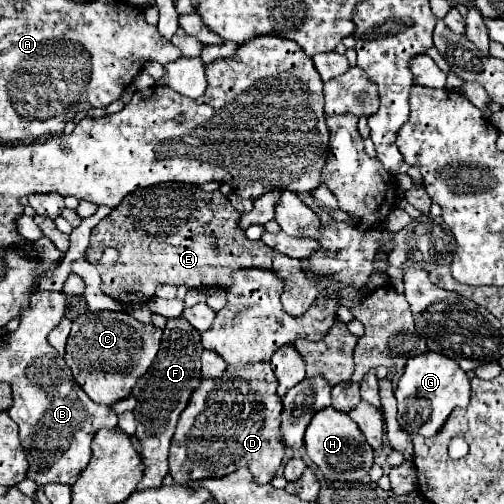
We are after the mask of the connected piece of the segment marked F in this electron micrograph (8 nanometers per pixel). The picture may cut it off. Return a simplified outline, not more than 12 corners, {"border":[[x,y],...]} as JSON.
{"border":[[167,319],[159,353],[135,385],[145,475],[169,471],[177,419],[199,387],[201,333]]}

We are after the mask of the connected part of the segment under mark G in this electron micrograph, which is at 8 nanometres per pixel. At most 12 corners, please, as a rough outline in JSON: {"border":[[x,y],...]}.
{"border":[[425,351],[397,381],[399,425],[435,435],[471,385],[459,363]]}

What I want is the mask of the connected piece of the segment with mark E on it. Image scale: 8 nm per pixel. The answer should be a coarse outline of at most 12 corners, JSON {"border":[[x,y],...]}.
{"border":[[163,183],[129,193],[91,231],[85,259],[119,259],[101,291],[231,289],[273,269],[303,315],[331,275],[239,227],[221,191]]}

